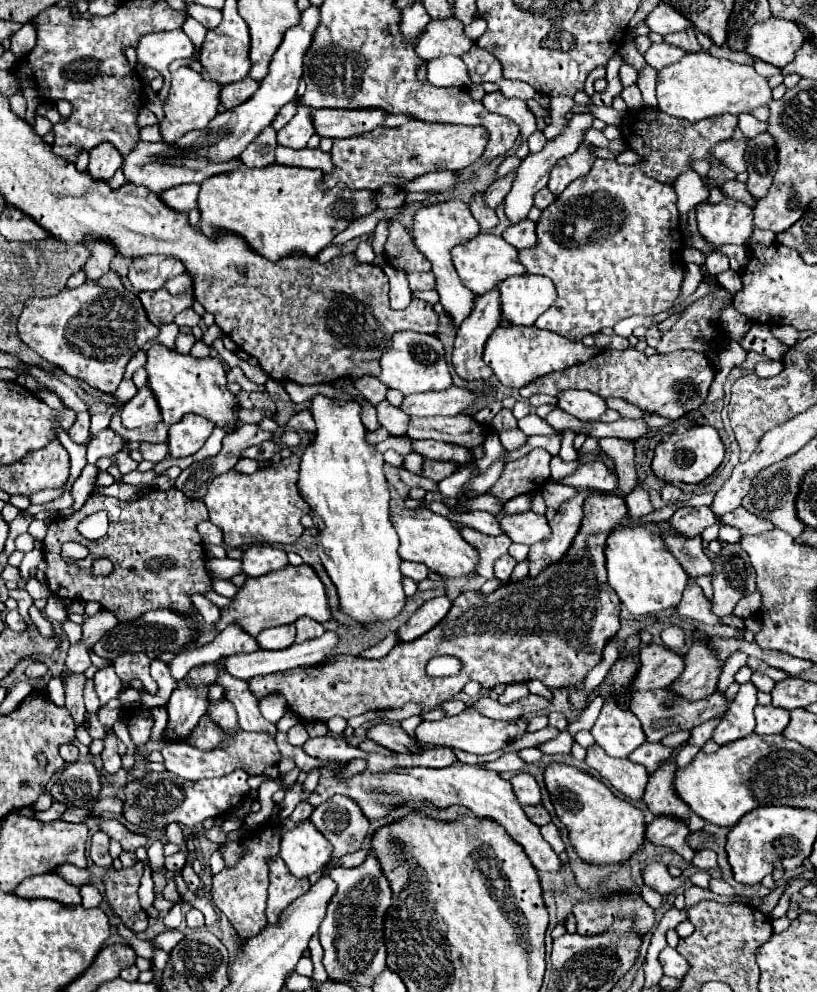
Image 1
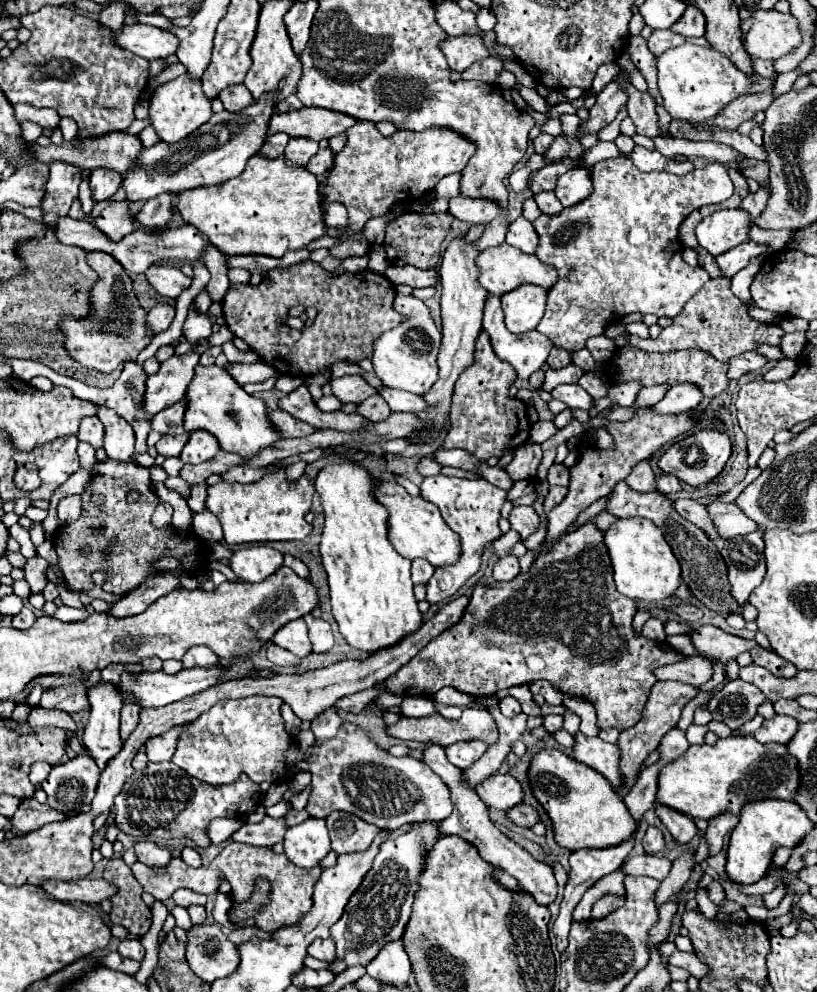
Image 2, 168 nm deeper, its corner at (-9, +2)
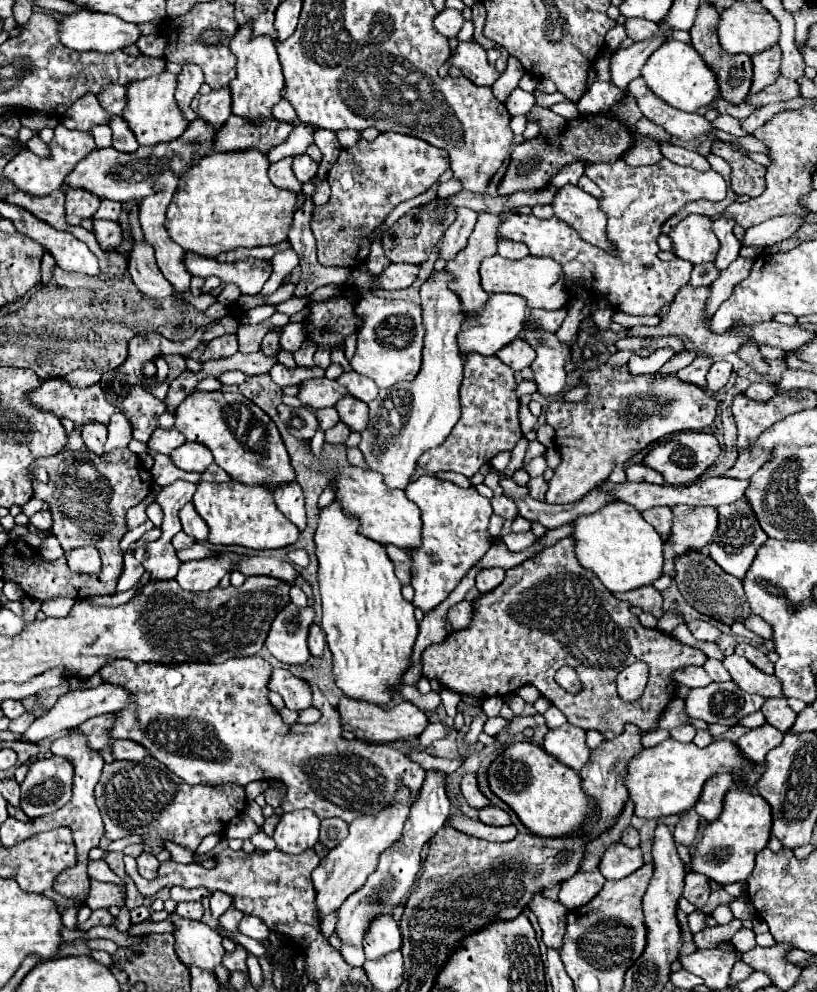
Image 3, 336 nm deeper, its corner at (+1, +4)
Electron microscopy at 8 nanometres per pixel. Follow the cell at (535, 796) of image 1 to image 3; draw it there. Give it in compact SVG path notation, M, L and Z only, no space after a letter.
M466 774L462 778L462 784L460 784L460 790L462 790L462 796L466 798L466 802L474 808L486 808L490 804L490 800L480 792L478 788L478 776L476 774Z

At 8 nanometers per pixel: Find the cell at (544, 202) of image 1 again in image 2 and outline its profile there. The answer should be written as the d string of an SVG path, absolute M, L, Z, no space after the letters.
M540 192L534 196L538 208L542 210L542 214L558 214L562 210L562 204L558 202L554 192Z

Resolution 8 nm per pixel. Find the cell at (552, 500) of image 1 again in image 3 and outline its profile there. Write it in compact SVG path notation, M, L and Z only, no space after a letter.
M536 476L528 482L528 488L530 488L530 496L536 498L536 500L544 500L544 494L548 490L548 482L544 480L544 476Z

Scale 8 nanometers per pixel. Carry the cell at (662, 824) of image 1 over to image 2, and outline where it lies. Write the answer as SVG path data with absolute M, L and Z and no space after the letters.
M650 826L642 838L642 846L646 850L646 854L656 854L664 848L664 838L662 832L656 826Z

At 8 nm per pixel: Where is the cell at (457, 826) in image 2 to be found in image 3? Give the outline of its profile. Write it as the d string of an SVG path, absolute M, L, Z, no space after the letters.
M536 892L528 904L530 910L538 916L540 928L542 928L542 940L548 948L560 950L562 936L566 932L566 908L558 904L558 900L548 900L544 892Z

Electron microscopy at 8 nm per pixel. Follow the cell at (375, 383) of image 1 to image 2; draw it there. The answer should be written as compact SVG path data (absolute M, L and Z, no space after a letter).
M342 376L342 378L334 378L330 382L332 386L332 394L340 400L340 404L358 404L366 398L370 398L372 394L376 394L376 390L360 376Z

